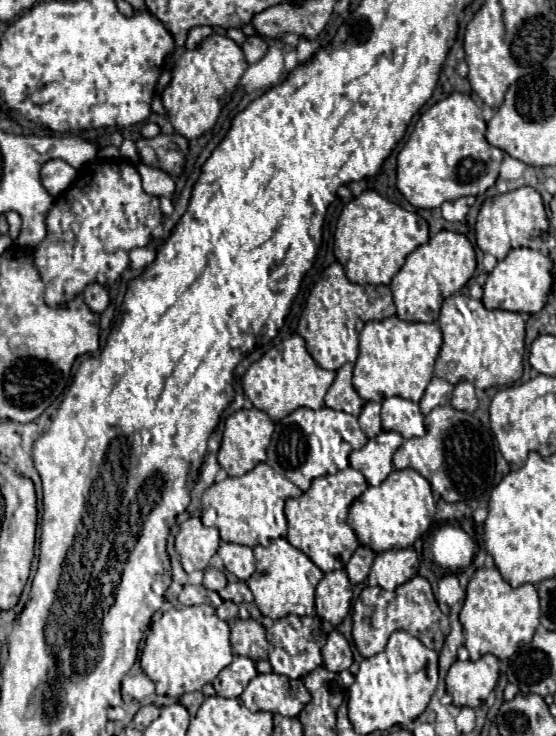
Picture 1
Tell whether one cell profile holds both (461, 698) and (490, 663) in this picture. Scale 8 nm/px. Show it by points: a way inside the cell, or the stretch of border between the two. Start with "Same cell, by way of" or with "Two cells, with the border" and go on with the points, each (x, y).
Same cell, by way of (464, 691), (493, 669)

